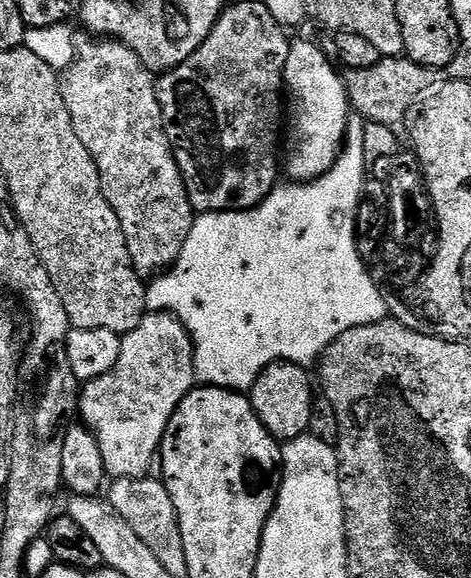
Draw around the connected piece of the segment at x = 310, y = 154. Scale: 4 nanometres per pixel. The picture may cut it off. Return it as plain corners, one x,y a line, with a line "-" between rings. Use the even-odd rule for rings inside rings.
309,39
290,42
285,85
292,102
297,102
298,139
289,155
290,176
297,181
317,179
333,168
344,148
351,126
349,91
332,61

